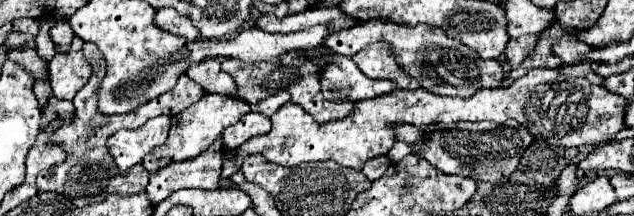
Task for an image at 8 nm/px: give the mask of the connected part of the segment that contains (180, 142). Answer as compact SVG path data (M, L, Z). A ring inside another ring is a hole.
M205 94L199 102L195 102L187 110L171 116L169 138L163 146L155 148L153 154L157 158L167 156L173 162L185 162L185 160L197 158L203 150L207 150L223 134L223 130L227 126L237 124L241 120L241 116L245 116L247 112L251 112L251 106L247 106L245 102L239 102L237 98L229 98L229 96L223 96L223 94Z

